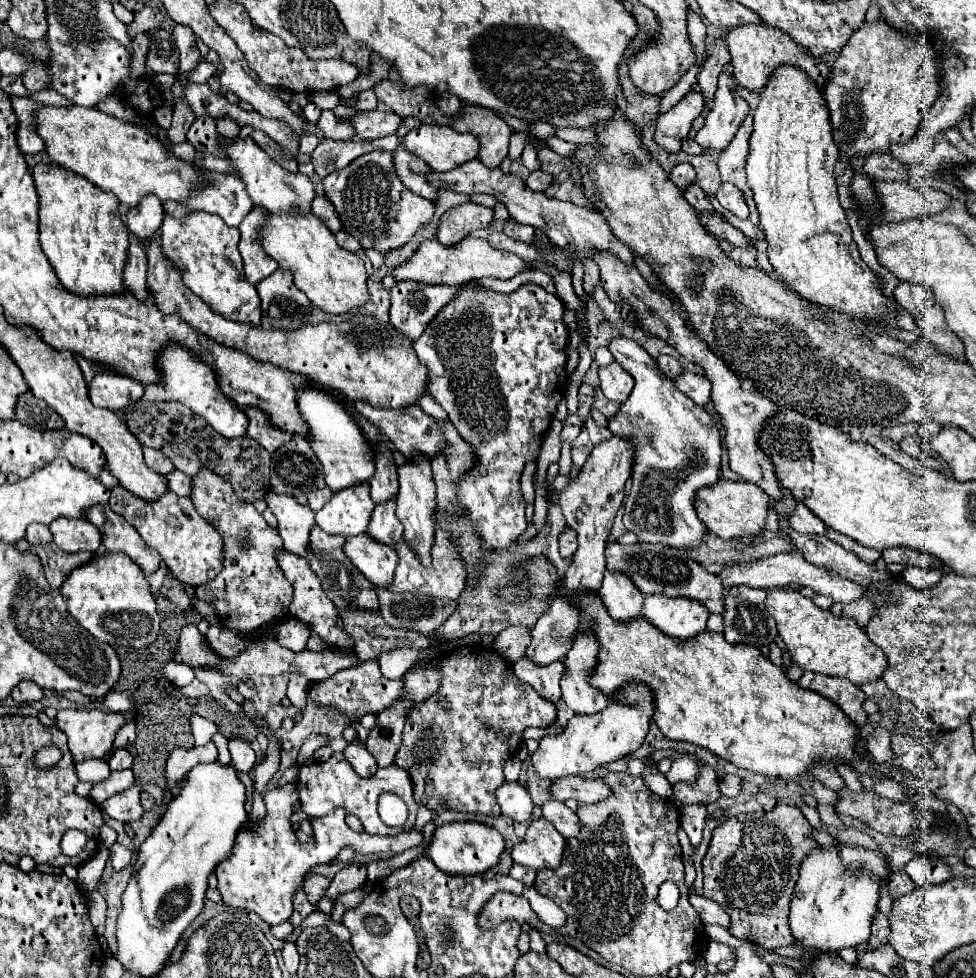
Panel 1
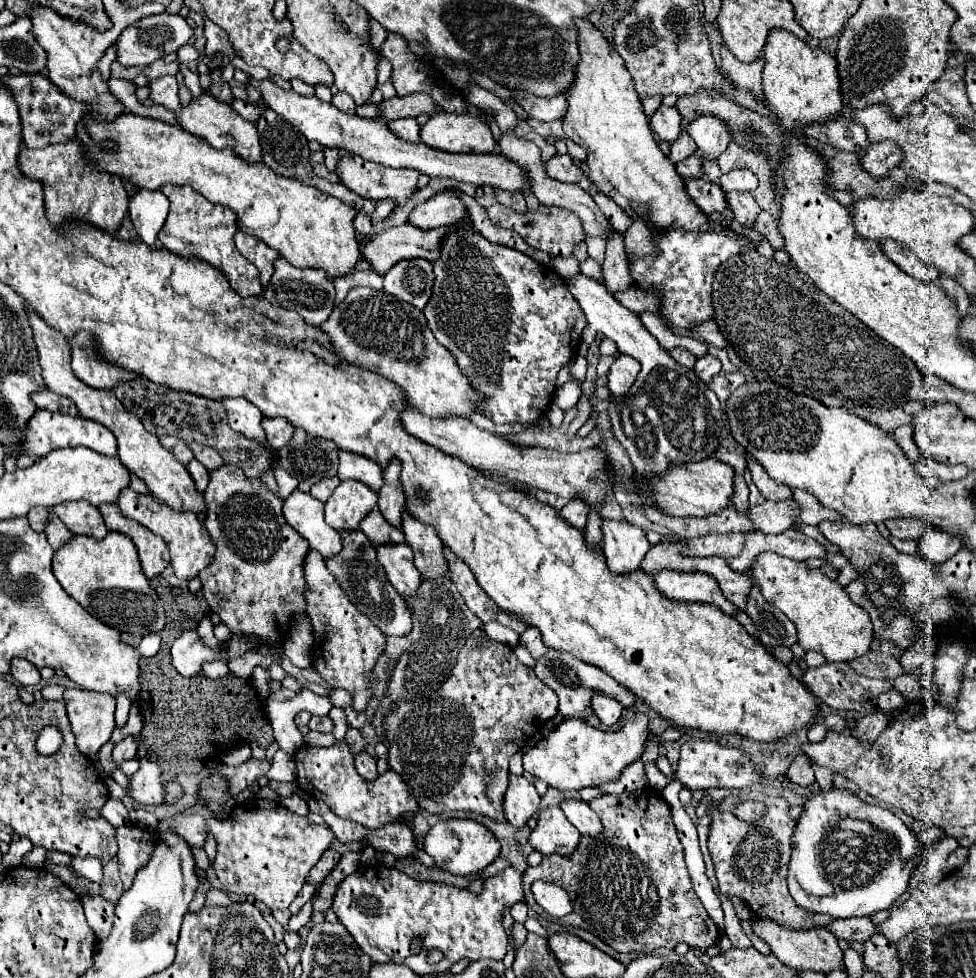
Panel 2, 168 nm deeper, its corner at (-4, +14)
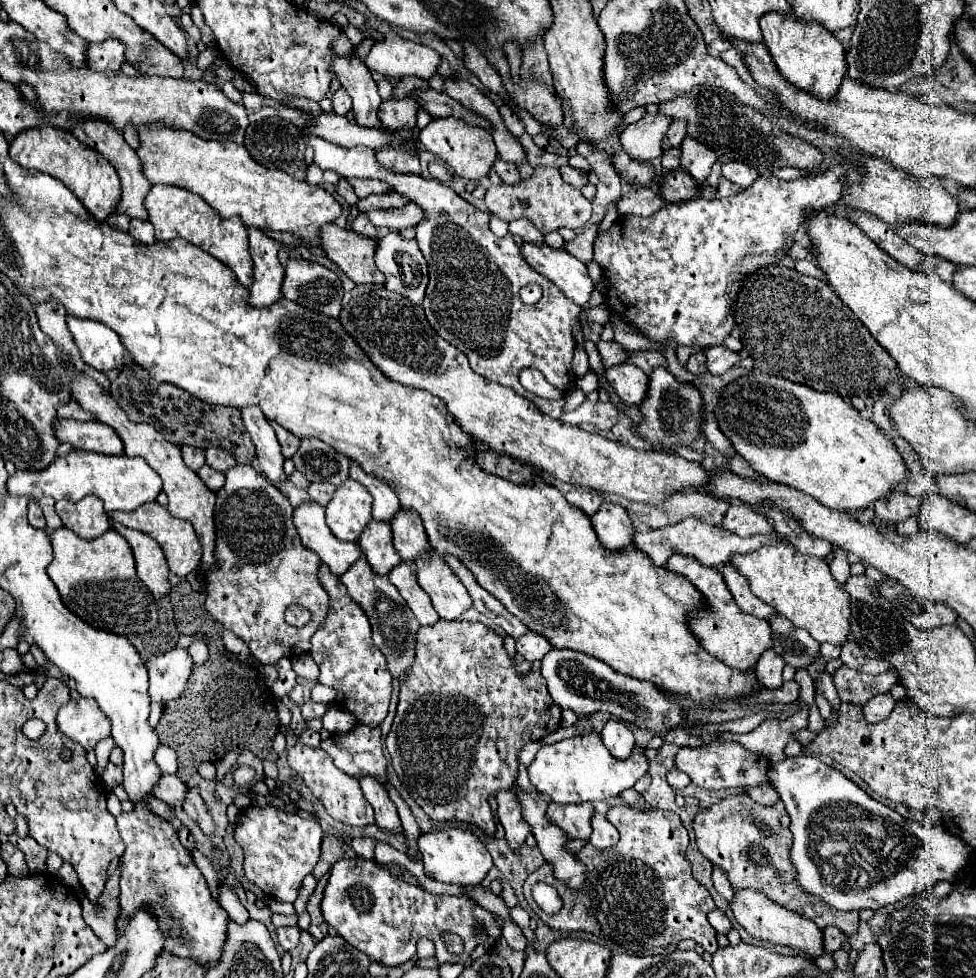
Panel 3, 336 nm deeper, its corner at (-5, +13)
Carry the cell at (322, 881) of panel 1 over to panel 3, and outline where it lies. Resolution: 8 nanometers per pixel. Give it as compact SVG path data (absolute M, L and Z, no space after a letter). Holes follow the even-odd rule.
M325 835L323 841L321 841L321 859L319 859L317 867L313 869L315 879L321 879L333 867L333 863L337 863L339 859L343 859L343 857L355 857L355 855L357 853L351 849L351 845L339 841L333 835Z

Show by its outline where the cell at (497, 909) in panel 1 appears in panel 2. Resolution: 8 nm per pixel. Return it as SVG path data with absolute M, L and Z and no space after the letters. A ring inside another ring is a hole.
M646 788L646 792L644 792L644 790L636 790L636 794L598 796L598 798L594 798L594 800L588 802L588 804L590 804L592 810L600 816L600 822L602 822L602 832L600 832L600 836L582 836L582 838L580 838L580 844L576 846L576 850L574 850L568 858L554 858L554 854L552 854L552 856L546 856L540 866L536 866L536 868L526 868L526 872L524 872L524 902L526 902L530 908L536 906L536 904L534 904L534 894L530 892L530 884L532 884L534 880L546 880L546 882L552 882L552 884L564 888L564 890L568 892L570 900L572 900L574 910L572 910L572 914L560 918L558 924L578 926L578 928L582 928L582 930L588 930L590 934L598 936L602 942L606 942L608 946L612 946L612 948L618 950L618 952L650 954L650 952L654 952L654 950L674 950L676 944L680 944L680 942L686 942L690 948L706 950L708 946L716 944L716 942L718 942L718 936L720 936L720 930L718 930L718 926L708 918L708 912L704 910L700 898L698 898L698 896L694 894L694 890L692 890L692 882L690 882L690 876L688 876L688 870L686 870L686 864L684 864L684 846L680 846L680 838L678 838L678 830L676 830L676 826L674 826L674 822L672 822L670 806L668 806L668 802L660 796L660 792L656 792L654 788Z

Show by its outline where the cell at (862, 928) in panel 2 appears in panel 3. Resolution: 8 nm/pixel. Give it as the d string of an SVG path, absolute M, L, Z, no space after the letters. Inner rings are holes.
M827 927L827 929L823 931L823 947L825 947L827 953L837 951L843 941L845 941L845 933L843 933L843 931L837 931L837 929L833 929L833 927Z

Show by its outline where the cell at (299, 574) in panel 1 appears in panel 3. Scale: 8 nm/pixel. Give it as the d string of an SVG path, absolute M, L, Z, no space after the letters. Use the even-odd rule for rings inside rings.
M321 565L319 581L331 599L329 615L323 629L319 629L311 639L311 655L321 669L319 683L335 689L337 707L351 711L359 723L377 727L387 717L391 689L393 689L391 687L393 677L387 671L387 661L381 655L381 651L377 651L373 645L371 625L367 621L365 611L359 607L359 603L351 599L339 577L335 577L329 571L329 567Z

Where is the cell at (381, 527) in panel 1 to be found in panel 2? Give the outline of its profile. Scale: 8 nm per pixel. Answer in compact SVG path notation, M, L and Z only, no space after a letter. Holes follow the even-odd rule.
M374 506L372 512L360 522L360 530L368 536L372 546L388 544L388 542L404 542L404 534L400 528L386 522L386 518L380 514L380 510Z

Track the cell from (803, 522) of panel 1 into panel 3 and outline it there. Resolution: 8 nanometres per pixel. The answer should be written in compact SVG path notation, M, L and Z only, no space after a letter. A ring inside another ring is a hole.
M733 501L729 511L725 513L723 525L725 531L735 533L739 537L753 537L753 535L771 535L773 533L773 525L769 523L769 519L757 511L747 507L741 501Z

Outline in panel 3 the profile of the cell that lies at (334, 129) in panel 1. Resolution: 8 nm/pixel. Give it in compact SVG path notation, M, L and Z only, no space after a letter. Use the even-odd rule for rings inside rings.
M339 87L339 89L333 93L331 101L333 101L333 111L335 111L337 115L347 115L347 113L351 111L351 97L347 95L347 91L345 91L343 87Z

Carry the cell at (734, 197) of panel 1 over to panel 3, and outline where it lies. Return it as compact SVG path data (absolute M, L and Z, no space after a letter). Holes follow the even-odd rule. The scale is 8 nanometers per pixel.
M729 161L723 163L723 171L721 171L729 181L741 185L741 187L749 187L755 179L757 179L757 171L753 167L749 167L747 163L741 161Z

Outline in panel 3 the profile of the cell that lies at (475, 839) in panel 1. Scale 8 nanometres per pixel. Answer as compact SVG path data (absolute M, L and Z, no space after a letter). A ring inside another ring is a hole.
M447 827L441 831L423 833L419 837L419 853L425 865L425 875L443 883L455 885L479 885L489 869L493 867L493 859L485 849L483 841L475 837L471 831L463 831L457 827Z

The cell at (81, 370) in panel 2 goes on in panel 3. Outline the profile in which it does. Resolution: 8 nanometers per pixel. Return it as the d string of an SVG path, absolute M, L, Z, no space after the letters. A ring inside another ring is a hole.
M67 315L67 327L73 335L73 341L79 347L81 359L93 369L107 373L111 369L123 369L125 347L119 335L99 321L79 319Z

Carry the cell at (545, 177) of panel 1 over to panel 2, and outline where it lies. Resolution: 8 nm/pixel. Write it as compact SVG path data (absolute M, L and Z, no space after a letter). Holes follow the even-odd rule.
M568 154L564 156L552 156L546 164L546 174L552 176L554 180L558 182L570 182L570 184L576 184L580 178L582 178L582 170L572 162L572 158Z

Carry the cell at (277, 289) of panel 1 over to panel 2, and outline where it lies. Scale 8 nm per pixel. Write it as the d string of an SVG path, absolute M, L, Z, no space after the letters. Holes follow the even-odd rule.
M278 258L274 262L274 274L268 282L268 286L264 288L264 298L272 304L272 306L280 306L280 308L288 308L288 310L296 310L304 322L318 326L322 322L328 320L332 308L334 308L334 284L332 280L326 278L312 278L314 272L312 270L300 270L290 266L288 262L284 262L284 258Z

